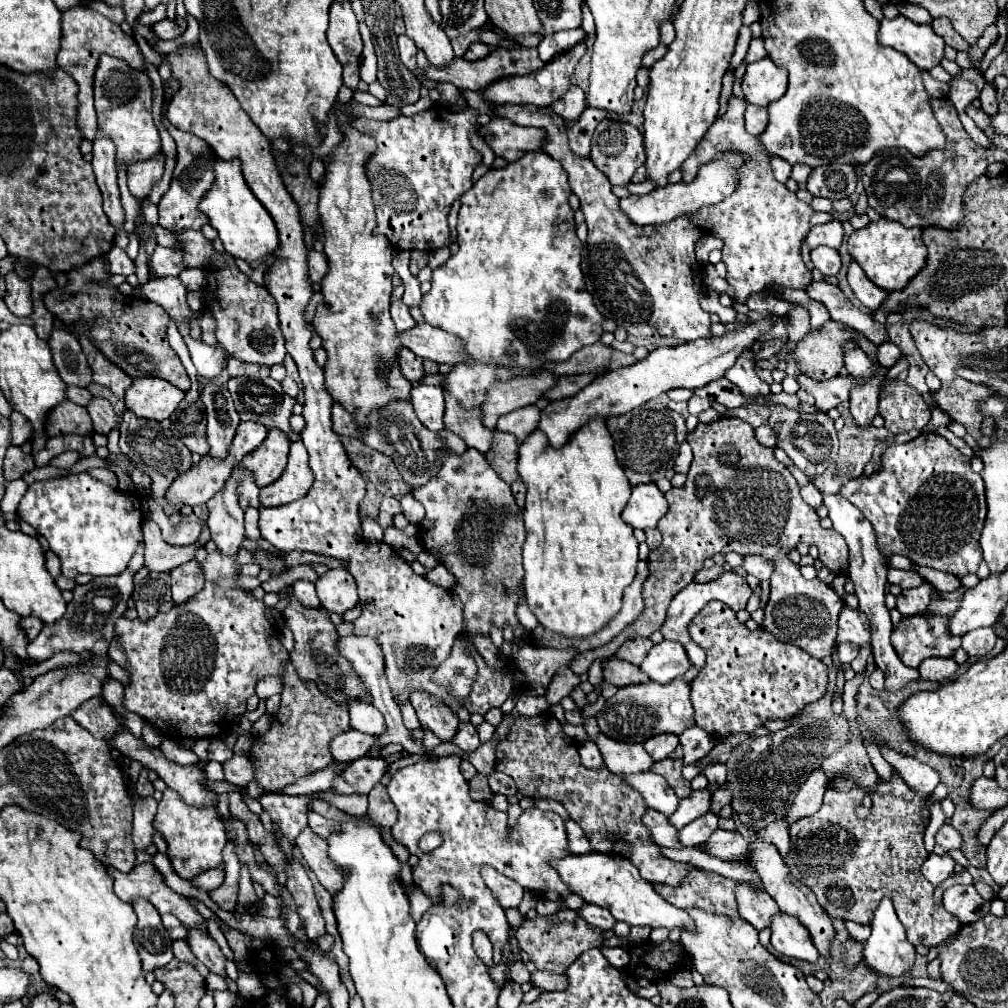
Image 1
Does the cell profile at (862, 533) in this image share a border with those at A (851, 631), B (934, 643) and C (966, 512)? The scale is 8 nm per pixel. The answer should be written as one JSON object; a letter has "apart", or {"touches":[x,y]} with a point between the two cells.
{"A":{"touches":[868,622]},"B":{"touches":[898,653]},"C":{"touches":[867,519]}}

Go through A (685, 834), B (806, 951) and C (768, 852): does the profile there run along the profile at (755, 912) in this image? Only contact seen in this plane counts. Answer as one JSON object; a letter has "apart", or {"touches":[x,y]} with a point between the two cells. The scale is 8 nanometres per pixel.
{"A":"apart","B":{"touches":[772,918]},"C":{"touches":[773,899]}}

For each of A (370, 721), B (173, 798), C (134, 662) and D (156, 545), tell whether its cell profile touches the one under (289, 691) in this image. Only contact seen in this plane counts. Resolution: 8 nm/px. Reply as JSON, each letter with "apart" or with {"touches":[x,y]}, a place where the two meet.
{"A":{"touches":[349,716]},"B":"apart","C":{"touches":[282,666]},"D":"apart"}

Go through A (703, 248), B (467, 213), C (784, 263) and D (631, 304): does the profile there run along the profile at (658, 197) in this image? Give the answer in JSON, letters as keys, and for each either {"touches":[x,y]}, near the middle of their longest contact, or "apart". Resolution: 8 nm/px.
{"A":"apart","B":"apart","C":{"touches":[705,164]},"D":{"touches":[647,224]}}

